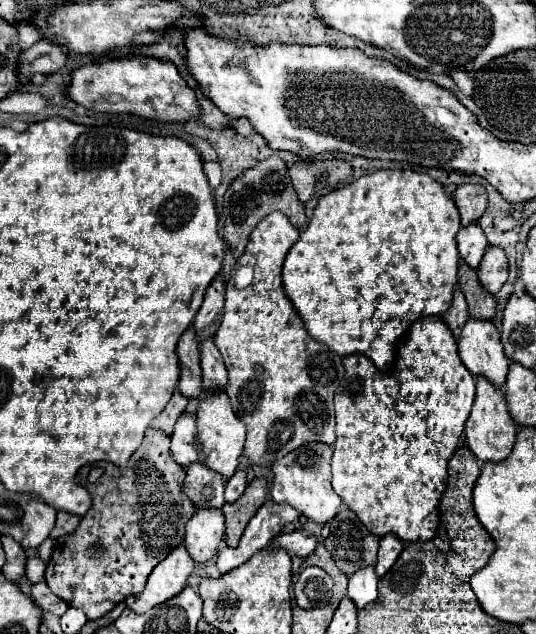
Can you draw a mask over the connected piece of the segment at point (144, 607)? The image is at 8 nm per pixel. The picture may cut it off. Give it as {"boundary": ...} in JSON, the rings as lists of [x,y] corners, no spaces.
{"boundary":[[[177,547],[173,549],[149,575],[145,589],[139,595],[129,595],[125,605],[135,613],[147,613],[155,605],[169,601],[171,597],[179,595],[187,585],[187,577],[191,575],[195,563],[189,557],[187,549]]]}

